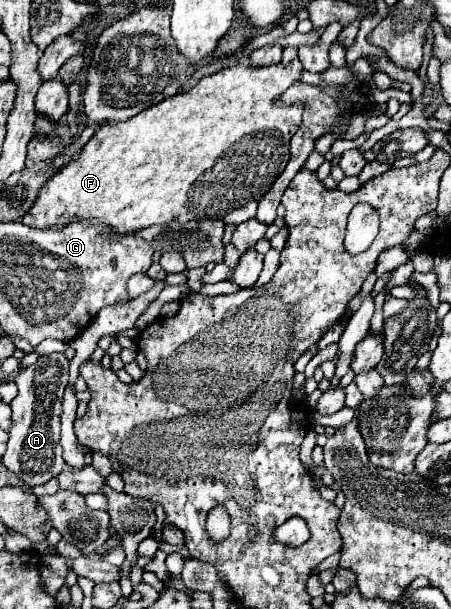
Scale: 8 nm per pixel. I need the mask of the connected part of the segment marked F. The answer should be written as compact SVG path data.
M297 57L285 67L269 65L251 69L245 65L229 65L219 73L203 77L189 91L177 93L137 113L129 121L105 121L81 149L79 157L61 167L41 187L37 201L21 221L29 227L61 229L71 221L97 219L111 229L109 233L101 233L101 237L119 241L151 225L223 219L249 201L259 201L285 169L289 161L289 141L301 125L303 113L301 103L277 107L273 101L299 79L301 69Z

